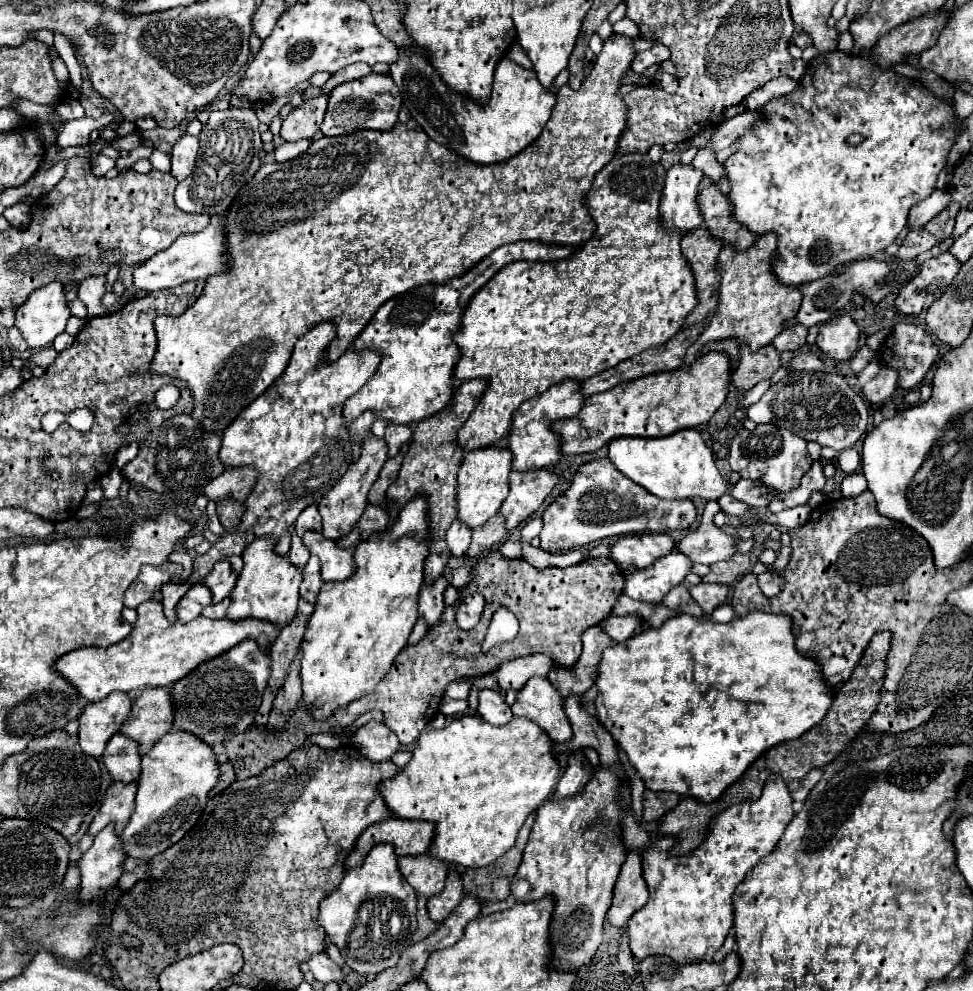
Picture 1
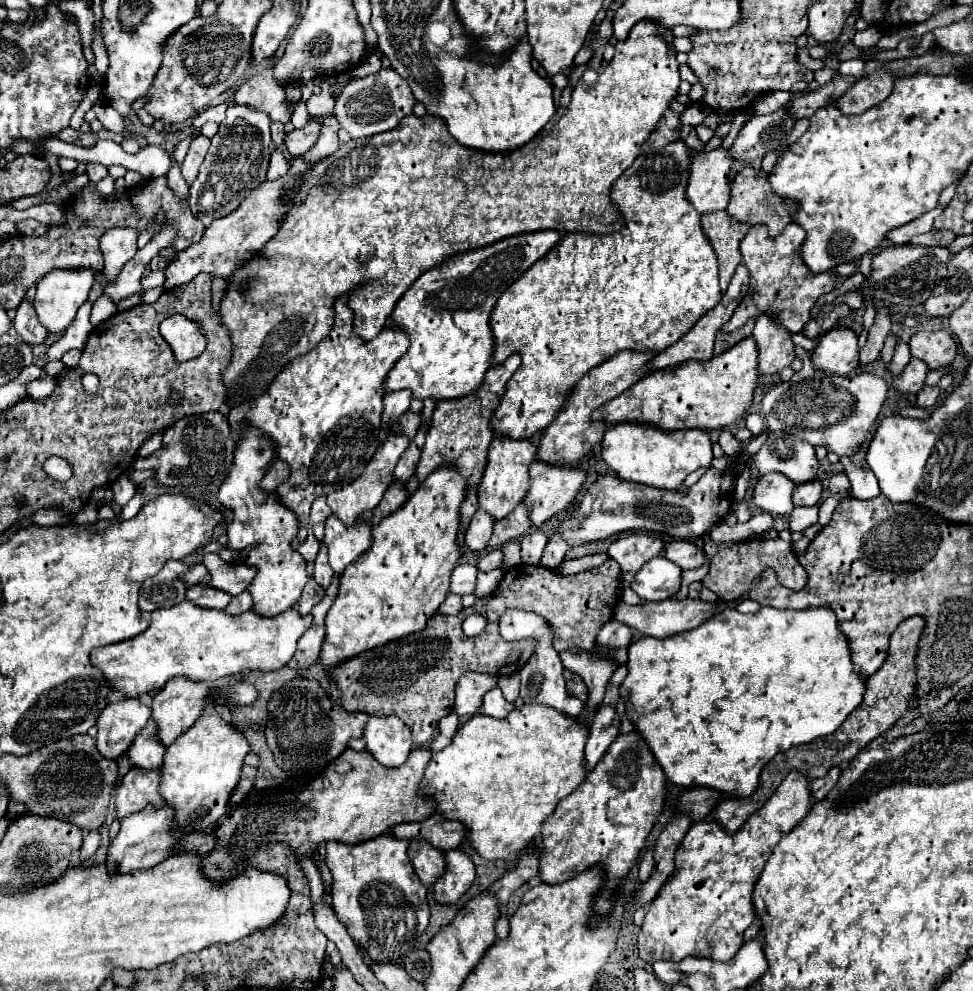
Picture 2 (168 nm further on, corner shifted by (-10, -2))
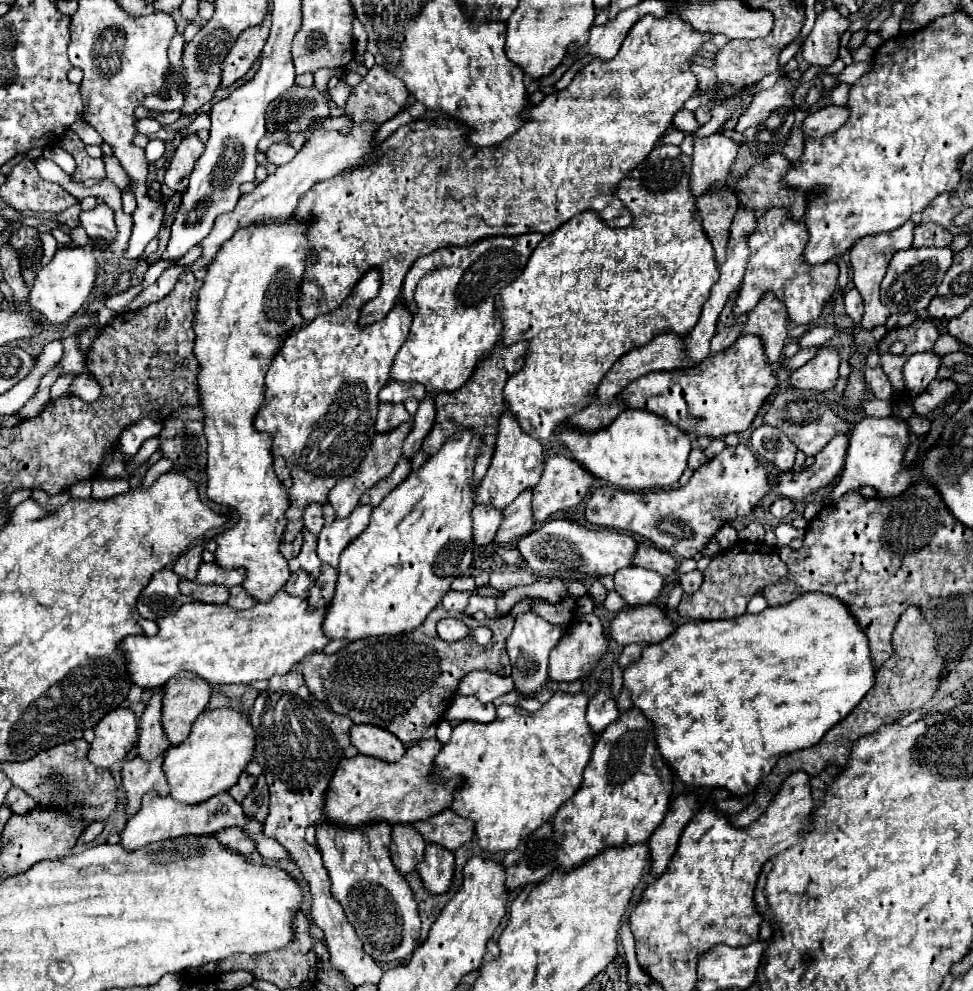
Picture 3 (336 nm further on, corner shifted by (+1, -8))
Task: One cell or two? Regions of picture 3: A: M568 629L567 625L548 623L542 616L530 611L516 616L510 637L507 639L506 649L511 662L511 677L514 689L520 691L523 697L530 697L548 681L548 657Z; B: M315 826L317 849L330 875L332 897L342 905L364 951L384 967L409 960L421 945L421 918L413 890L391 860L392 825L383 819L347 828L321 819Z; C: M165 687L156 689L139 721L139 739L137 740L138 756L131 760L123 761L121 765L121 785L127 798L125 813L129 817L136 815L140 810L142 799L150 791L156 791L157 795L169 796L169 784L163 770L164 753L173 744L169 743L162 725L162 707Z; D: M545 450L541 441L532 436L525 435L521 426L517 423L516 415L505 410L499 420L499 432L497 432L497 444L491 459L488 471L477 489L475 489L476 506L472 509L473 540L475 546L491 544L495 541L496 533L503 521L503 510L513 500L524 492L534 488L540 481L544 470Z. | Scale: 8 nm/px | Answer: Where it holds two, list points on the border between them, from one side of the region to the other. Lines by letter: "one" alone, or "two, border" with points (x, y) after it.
A: one
B: one
C: two, border (163, 754), (150, 760), (146, 760), (140, 755), (138, 756)
D: two, border (477, 505), (479, 503), (491, 503), (502, 510)

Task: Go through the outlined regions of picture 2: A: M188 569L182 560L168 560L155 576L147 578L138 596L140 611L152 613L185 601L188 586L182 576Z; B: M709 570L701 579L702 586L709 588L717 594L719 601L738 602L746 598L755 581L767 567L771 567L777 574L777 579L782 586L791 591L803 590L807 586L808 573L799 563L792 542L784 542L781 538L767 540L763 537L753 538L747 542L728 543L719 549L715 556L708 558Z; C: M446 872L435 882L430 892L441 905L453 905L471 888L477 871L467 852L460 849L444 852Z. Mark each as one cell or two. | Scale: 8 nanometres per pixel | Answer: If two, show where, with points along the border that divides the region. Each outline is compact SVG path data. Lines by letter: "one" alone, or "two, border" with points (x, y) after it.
A: one
B: one
C: one

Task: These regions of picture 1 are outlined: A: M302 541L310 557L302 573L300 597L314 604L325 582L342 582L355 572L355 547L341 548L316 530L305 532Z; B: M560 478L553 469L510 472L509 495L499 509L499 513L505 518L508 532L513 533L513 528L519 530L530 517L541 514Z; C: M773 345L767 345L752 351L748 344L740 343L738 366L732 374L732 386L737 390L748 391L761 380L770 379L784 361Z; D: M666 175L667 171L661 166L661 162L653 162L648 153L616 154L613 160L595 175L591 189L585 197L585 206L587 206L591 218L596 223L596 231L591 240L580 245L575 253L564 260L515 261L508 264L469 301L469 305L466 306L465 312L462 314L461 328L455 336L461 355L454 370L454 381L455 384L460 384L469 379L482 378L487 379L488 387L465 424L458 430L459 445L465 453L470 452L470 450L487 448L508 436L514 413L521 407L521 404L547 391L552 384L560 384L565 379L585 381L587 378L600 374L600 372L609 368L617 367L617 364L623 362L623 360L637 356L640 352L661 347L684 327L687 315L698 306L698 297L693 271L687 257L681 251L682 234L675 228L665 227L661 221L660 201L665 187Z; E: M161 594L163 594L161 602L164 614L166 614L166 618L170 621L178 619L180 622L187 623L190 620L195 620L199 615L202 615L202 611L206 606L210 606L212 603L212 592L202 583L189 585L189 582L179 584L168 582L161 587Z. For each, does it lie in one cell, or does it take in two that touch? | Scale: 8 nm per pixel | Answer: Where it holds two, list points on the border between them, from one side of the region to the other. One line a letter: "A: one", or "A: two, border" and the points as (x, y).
A: two, border (310, 553), (313, 553), (319, 559), (320, 576), (324, 582)
B: one
C: one
D: one
E: two, border (190, 585), (176, 603), (175, 614), (178, 618)

